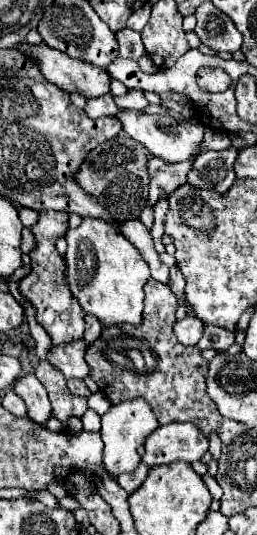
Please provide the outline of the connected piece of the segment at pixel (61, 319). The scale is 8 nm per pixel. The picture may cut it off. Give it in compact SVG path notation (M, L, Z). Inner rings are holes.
M40 211L38 223L32 227L32 233L38 241L38 247L30 253L32 257L32 273L20 281L20 293L30 299L36 307L36 319L46 329L54 345L66 345L72 341L80 341L84 333L84 315L78 301L70 295L66 287L66 263L64 257L56 251L56 239L68 231L68 213L62 211Z

